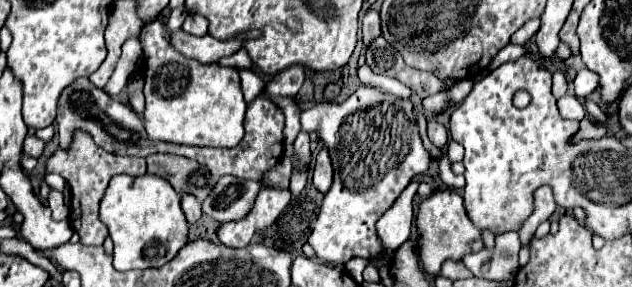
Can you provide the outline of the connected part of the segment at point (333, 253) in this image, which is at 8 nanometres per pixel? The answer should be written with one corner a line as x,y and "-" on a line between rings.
359,86
345,102
323,102
315,104
313,108
301,112
301,130
315,132
327,146
335,178
333,186
323,198
321,212
317,218
317,224
307,238
307,242
315,250
315,258
319,260
339,260
339,264
345,264
353,256
363,258
377,258
381,254
381,240
375,232
375,222
383,216
385,210
391,208
391,204
397,200
397,196
407,188
407,184
413,180
413,176
427,172
429,168
429,152
421,144
413,104
409,100
385,94
371,86

